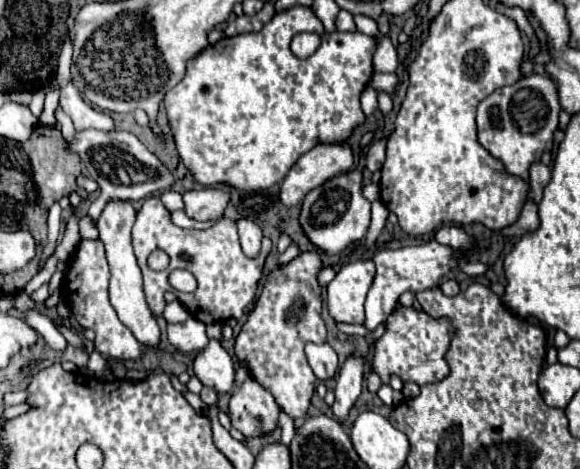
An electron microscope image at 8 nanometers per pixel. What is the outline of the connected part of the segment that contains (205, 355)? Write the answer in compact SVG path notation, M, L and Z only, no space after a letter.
M211 339L193 363L197 379L213 387L217 393L231 393L235 389L235 365L231 355L221 347L219 341Z

